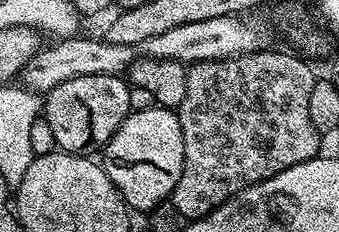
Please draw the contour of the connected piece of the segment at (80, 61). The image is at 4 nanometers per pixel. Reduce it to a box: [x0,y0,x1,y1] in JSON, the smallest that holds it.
[20,35,136,95]

